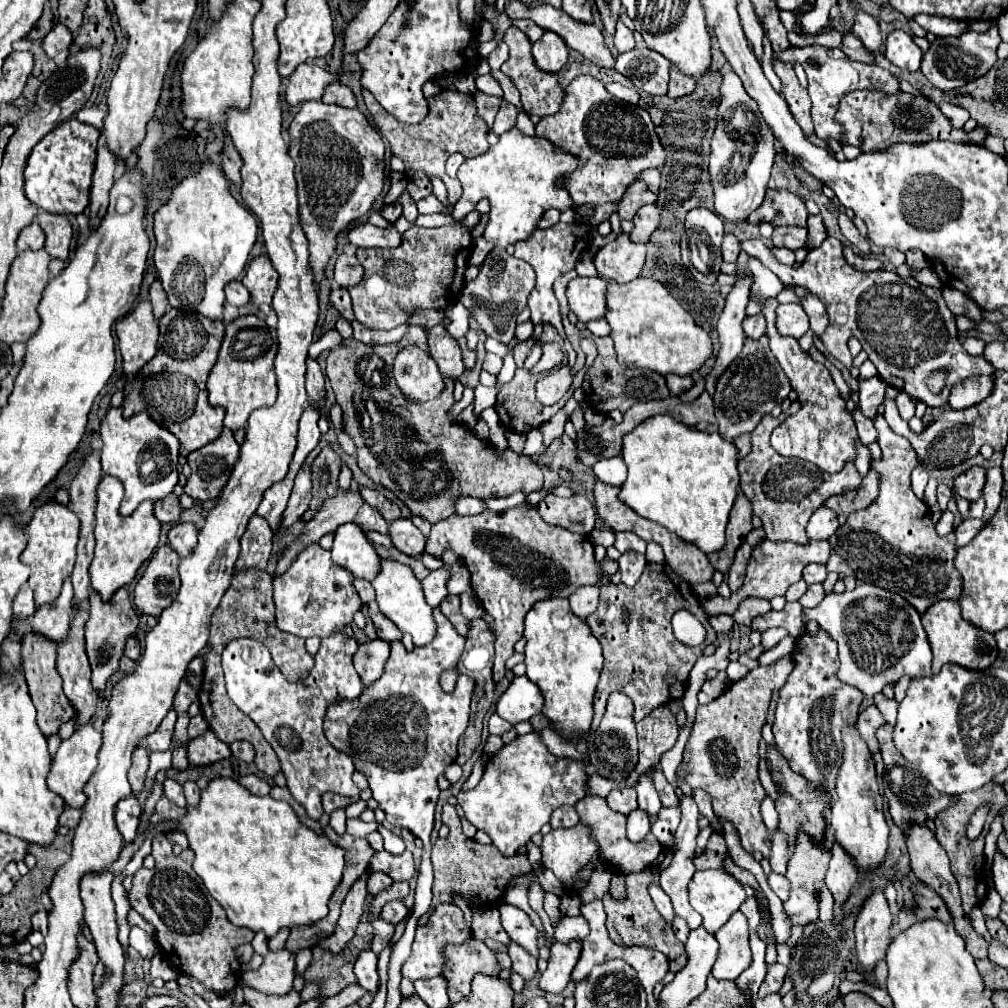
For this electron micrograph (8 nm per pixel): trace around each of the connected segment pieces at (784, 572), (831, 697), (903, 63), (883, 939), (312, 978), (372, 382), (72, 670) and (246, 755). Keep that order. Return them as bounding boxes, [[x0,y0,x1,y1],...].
[[700,540,830,614],[772,628,864,800],[884,30,922,72],[856,892,892,972],[304,922,372,1000],[326,326,542,524],[56,610,98,724],[230,742,254,762]]

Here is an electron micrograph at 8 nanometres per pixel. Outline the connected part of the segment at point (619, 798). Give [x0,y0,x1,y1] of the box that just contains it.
[606,788,638,814]

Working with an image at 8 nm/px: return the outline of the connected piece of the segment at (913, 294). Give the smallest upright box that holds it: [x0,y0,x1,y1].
[742,236,994,408]

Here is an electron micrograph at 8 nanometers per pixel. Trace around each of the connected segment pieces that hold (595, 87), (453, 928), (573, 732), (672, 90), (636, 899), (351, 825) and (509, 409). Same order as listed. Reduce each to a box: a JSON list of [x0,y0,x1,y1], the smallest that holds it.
[[536,76,666,206],[404,894,472,980],[524,598,604,742],[668,68,696,98],[602,868,684,960],[346,818,378,838],[494,370,582,434]]

